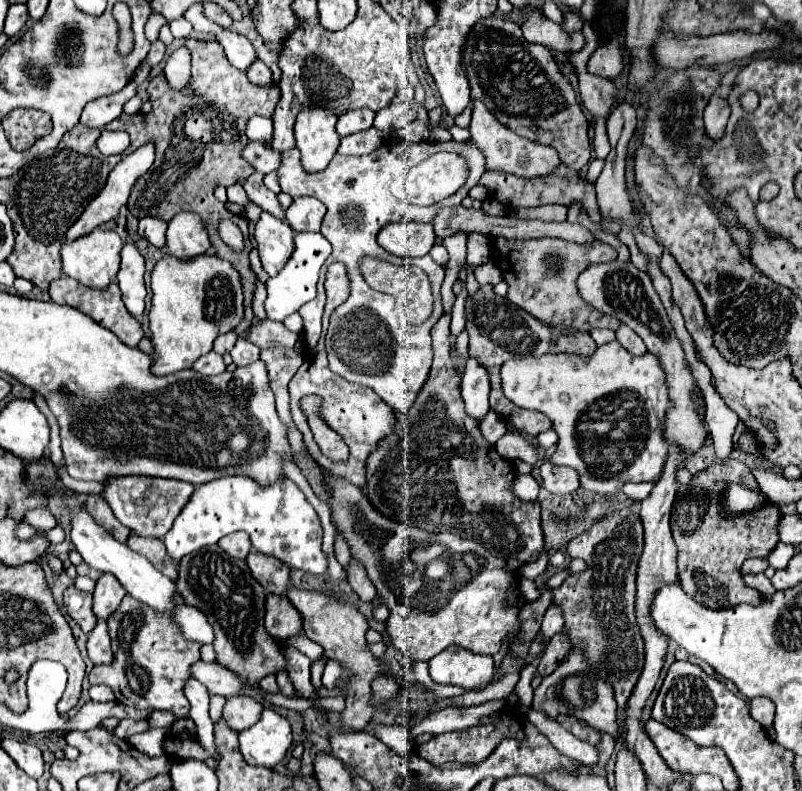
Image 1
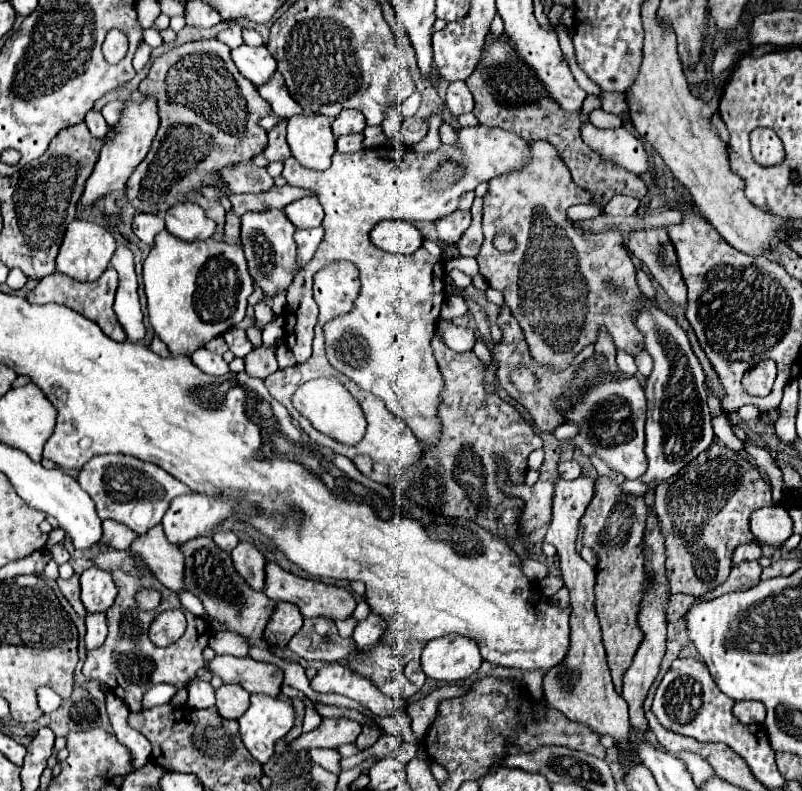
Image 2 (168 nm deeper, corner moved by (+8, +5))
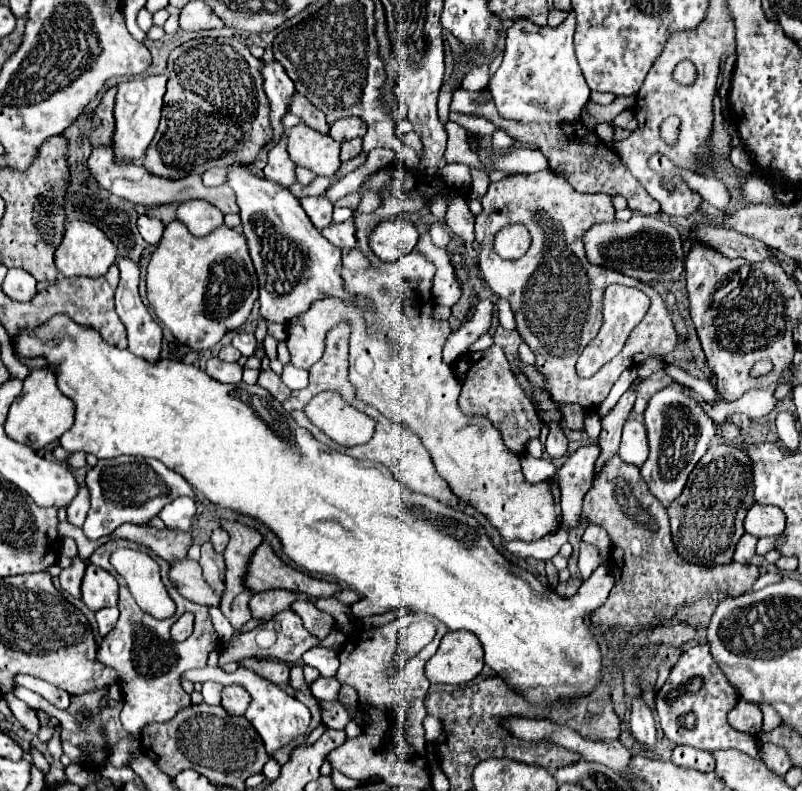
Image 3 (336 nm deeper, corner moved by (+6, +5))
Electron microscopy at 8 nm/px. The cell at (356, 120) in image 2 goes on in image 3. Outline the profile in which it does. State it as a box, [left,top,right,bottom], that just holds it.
[330,116,366,142]

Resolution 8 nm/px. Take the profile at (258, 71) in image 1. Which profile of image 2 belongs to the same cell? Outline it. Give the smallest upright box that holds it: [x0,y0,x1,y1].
[258,72,304,118]

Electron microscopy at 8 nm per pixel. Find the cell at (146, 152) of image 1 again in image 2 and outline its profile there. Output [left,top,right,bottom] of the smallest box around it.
[82,94,158,208]

